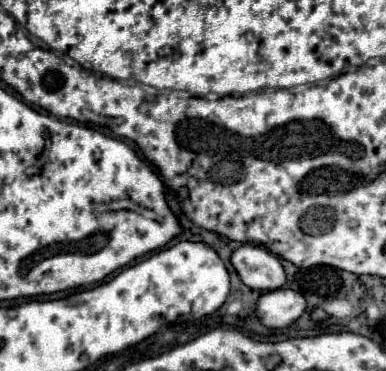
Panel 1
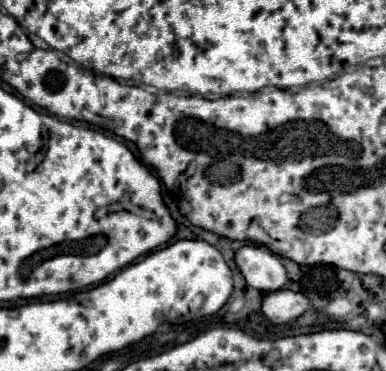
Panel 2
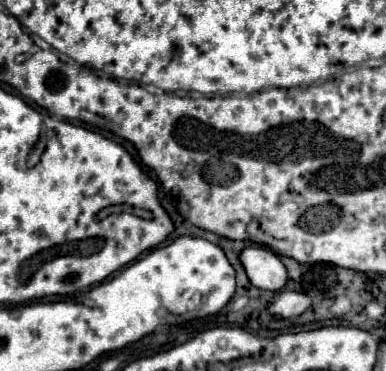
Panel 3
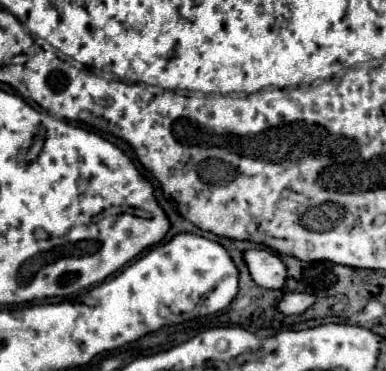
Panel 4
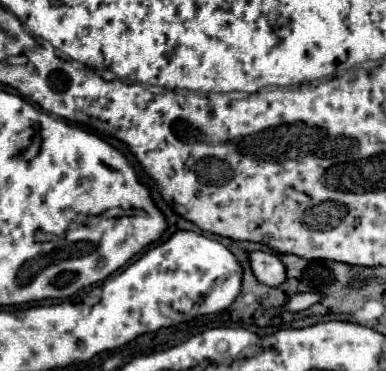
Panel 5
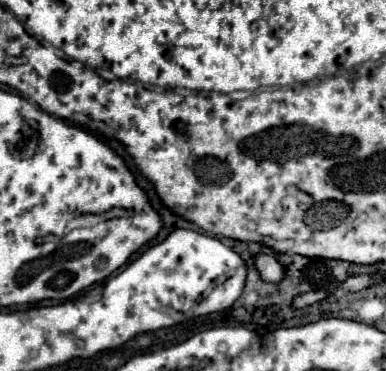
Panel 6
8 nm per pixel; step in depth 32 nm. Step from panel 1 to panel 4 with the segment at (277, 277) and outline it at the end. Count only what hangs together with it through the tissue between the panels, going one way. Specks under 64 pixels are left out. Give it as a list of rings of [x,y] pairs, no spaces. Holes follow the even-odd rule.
[[[254,248],[244,252],[244,262],[256,286],[268,290],[280,290],[286,284],[286,268],[278,254],[270,250]]]

